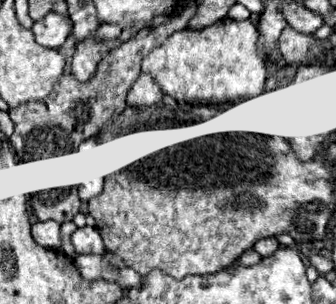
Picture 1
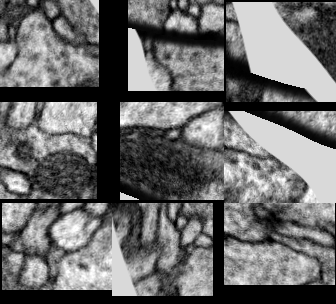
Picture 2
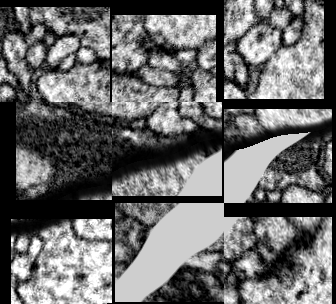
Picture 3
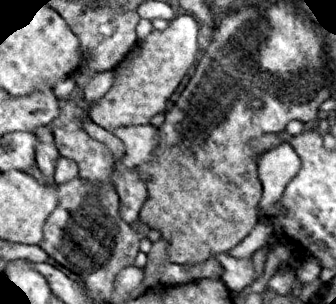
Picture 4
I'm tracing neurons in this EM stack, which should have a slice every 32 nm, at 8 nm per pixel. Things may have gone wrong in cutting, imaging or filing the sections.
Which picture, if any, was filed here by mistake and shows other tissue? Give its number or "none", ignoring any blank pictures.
none

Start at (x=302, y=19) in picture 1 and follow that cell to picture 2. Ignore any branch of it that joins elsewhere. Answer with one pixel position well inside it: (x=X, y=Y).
(x=139, y=266)

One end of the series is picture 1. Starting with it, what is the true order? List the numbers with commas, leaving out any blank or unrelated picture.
1, 2, 3, 4

